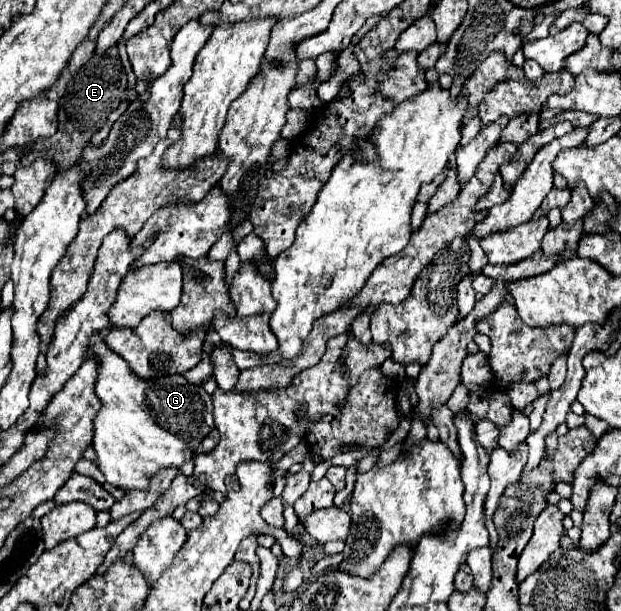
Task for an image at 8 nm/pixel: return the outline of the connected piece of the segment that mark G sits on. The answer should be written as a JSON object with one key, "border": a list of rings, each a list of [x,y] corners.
{"border":[[[101,333],[89,341],[89,355],[95,357],[99,371],[95,381],[95,393],[101,401],[101,409],[93,419],[93,449],[97,455],[97,467],[111,485],[129,489],[145,489],[149,477],[163,467],[181,467],[187,459],[193,457],[191,445],[199,445],[215,427],[213,423],[213,403],[211,395],[203,387],[189,383],[183,375],[141,379],[137,377],[123,357],[113,353]]]}

